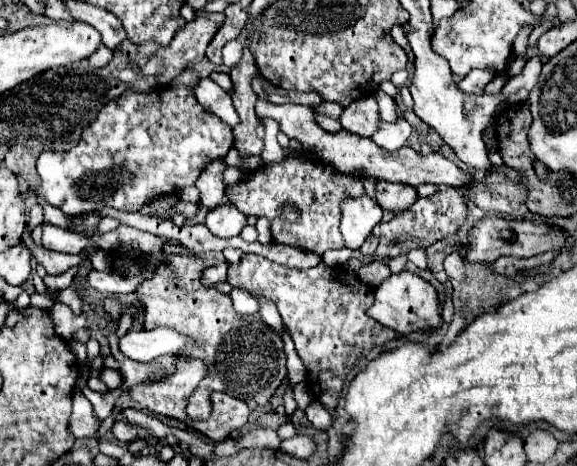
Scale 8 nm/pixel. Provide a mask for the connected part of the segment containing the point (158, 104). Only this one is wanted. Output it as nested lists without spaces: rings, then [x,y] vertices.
[[[185,70],[183,74],[179,74],[179,78],[175,78],[175,82],[167,84],[163,90],[153,90],[153,92],[133,92],[133,90],[127,90],[123,96],[111,100],[107,106],[103,106],[103,110],[99,110],[97,118],[83,130],[81,134],[81,140],[67,152],[43,152],[37,160],[37,172],[39,172],[39,178],[41,178],[41,184],[39,188],[33,192],[35,196],[43,198],[47,204],[55,206],[55,208],[61,208],[65,214],[69,216],[79,216],[83,212],[97,212],[97,210],[103,210],[103,206],[111,206],[111,208],[117,208],[117,210],[127,210],[127,212],[137,212],[141,204],[145,202],[151,202],[155,196],[161,196],[161,194],[171,194],[173,190],[183,190],[187,186],[195,186],[195,180],[199,178],[199,174],[203,172],[203,168],[215,160],[215,158],[223,158],[231,146],[233,146],[233,132],[231,128],[215,114],[207,112],[195,98],[193,94],[193,88],[197,86],[197,82],[201,80],[201,76],[195,72],[195,70]]]

